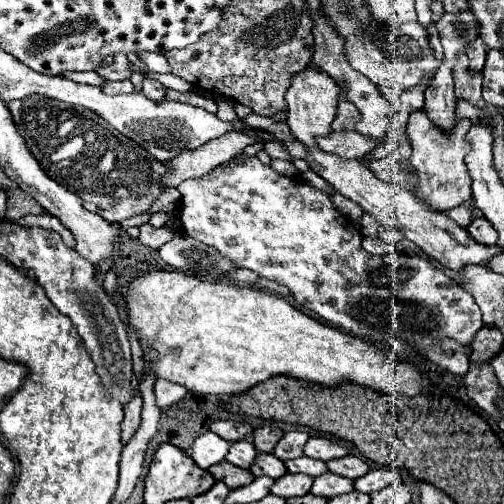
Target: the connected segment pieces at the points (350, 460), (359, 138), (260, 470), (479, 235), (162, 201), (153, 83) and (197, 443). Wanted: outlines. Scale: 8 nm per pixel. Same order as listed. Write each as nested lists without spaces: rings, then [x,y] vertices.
[[[347,455],[347,457],[341,457],[341,459],[331,459],[327,463],[327,467],[329,467],[331,473],[337,473],[337,475],[349,477],[349,479],[357,479],[357,477],[369,473],[369,465],[361,457],[355,457],[355,455]]]
[[[333,131],[329,135],[317,137],[315,143],[321,151],[341,155],[343,159],[363,159],[375,147],[373,139],[365,139],[363,135],[357,135],[355,131],[351,131],[351,133],[335,133]]]
[[[259,453],[251,465],[251,473],[255,477],[261,477],[261,475],[267,475],[267,477],[273,477],[273,479],[279,479],[287,473],[287,467],[281,459],[277,459],[273,453]]]
[[[481,215],[473,217],[473,221],[471,221],[471,225],[467,227],[467,231],[469,231],[469,235],[471,235],[477,243],[493,245],[493,243],[497,241],[497,233],[493,231],[491,223],[489,223],[485,217],[481,217]]]
[[[165,189],[161,193],[161,197],[153,203],[153,213],[155,211],[173,211],[179,205],[179,199],[181,199],[181,193],[177,189]]]
[[[147,77],[143,81],[143,93],[149,95],[149,99],[153,99],[153,101],[163,101],[165,99],[165,87],[157,79],[151,79],[151,77]]]
[[[205,431],[203,435],[199,435],[193,441],[191,447],[191,457],[193,461],[201,467],[201,469],[209,469],[211,465],[219,463],[225,459],[229,451],[229,441],[221,439],[219,435],[215,435],[213,431]]]

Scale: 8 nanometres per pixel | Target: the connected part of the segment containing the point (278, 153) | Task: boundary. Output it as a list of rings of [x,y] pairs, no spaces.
[[[265,143],[265,151],[271,159],[289,159],[289,152],[279,143]]]

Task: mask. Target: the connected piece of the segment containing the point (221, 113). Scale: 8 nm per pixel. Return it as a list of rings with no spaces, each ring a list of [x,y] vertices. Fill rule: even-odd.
[[[213,95],[213,101],[217,103],[217,117],[221,121],[233,121],[237,115],[235,115],[235,101],[233,99],[227,99],[223,95]]]

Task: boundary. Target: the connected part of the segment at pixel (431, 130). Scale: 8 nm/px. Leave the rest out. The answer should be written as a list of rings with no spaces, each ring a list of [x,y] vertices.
[[[417,109],[409,115],[407,121],[407,135],[411,139],[413,155],[409,165],[417,173],[417,191],[425,197],[433,209],[447,211],[471,199],[469,187],[469,173],[465,167],[465,155],[471,151],[471,143],[467,141],[467,133],[471,127],[471,119],[457,119],[453,131],[443,131],[437,127],[425,113],[425,109]]]

